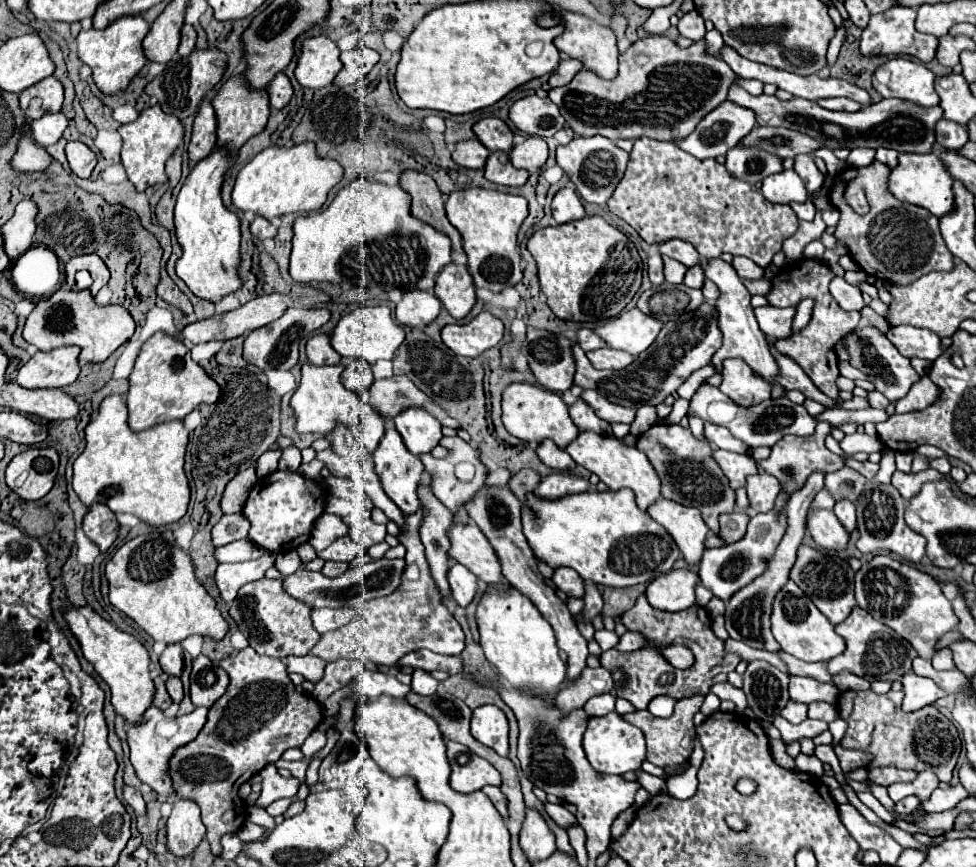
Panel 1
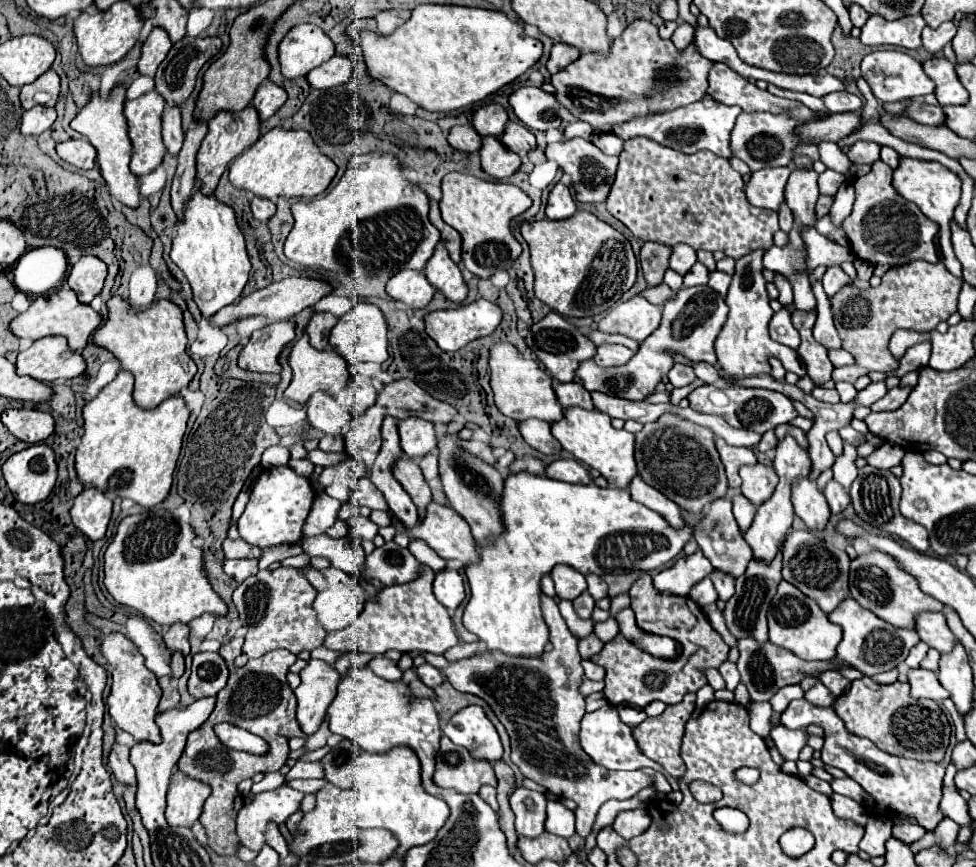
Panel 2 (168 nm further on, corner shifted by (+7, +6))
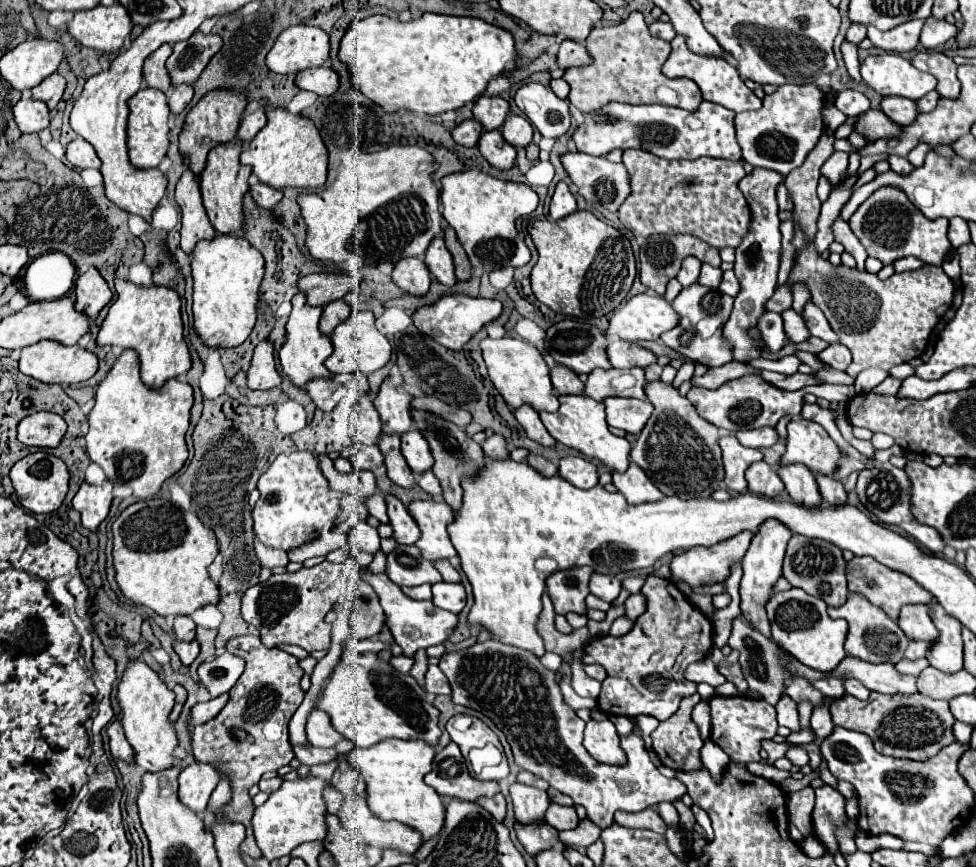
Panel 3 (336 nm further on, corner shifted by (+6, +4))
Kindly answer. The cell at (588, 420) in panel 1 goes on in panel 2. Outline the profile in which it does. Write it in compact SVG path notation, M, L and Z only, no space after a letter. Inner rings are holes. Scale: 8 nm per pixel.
M574 381L572 383L558 383L554 387L554 391L556 391L556 397L564 409L568 409L568 407L582 407L582 409L594 407L590 393L580 383L574 383Z

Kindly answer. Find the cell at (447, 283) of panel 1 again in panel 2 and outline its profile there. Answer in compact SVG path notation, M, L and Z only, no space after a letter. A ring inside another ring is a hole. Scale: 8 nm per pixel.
M442 243L436 245L434 255L428 259L424 275L430 285L434 285L444 297L448 297L452 303L462 303L468 295L468 287L462 279L460 267L448 257L448 251Z

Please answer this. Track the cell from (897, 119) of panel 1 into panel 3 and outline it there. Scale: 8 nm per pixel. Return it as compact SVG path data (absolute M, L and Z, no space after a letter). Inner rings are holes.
M677 35L671 41L671 47L673 47L673 51L671 51L669 59L663 65L663 73L667 77L671 77L671 79L675 79L675 77L687 77L687 79L695 81L697 87L701 89L705 101L723 105L725 109L731 109L735 113L749 111L749 109L759 109L761 107L761 99L757 99L755 93L749 87L745 87L745 83L741 81L737 69L731 63L727 63L723 57L705 57L705 55L693 53L685 45L685 37L681 37L681 35Z

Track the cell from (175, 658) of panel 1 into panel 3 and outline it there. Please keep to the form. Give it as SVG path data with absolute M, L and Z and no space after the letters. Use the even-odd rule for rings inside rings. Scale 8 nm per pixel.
M189 615L175 617L175 635L179 641L193 641L195 639L195 623Z

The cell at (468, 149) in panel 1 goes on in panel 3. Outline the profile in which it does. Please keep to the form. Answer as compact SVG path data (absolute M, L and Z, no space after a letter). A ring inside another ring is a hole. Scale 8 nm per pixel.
M467 119L467 121L459 123L459 125L451 131L453 139L455 139L457 143L461 143L463 147L475 147L477 141L479 141L479 137L481 137L481 133L483 133L483 125L481 125L477 119Z

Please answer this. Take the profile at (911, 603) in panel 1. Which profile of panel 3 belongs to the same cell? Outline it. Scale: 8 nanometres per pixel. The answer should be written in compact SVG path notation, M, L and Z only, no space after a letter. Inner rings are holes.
M853 557L847 563L845 573L847 573L849 591L855 591L855 593L865 595L873 605L881 607L891 619L897 619L899 617L899 609L903 605L909 605L909 603L929 603L929 601L933 601L933 595L929 591L921 589L911 577L905 577L903 573L891 571L889 567L873 561L873 557Z

